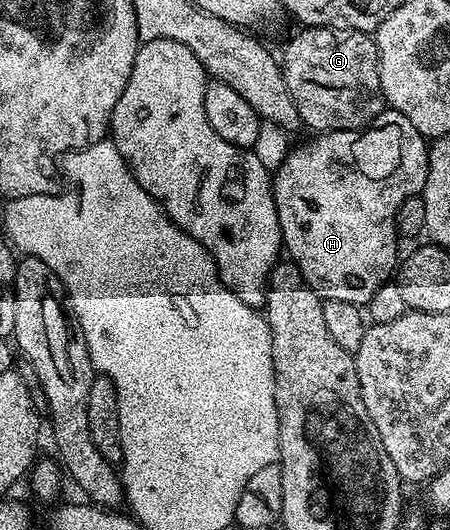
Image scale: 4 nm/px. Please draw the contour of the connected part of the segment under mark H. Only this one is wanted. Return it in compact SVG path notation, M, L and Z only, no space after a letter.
M388 108L386 111L378 113L371 120L371 124L364 128L338 129L332 133L316 132L312 137L315 137L312 141L307 141L304 145L297 146L296 149L294 146L273 173L271 190L273 191L273 199L277 207L277 219L281 227L281 235L283 236L283 249L286 256L294 261L295 266L301 271L301 275L307 280L309 287L315 289L318 297L322 297L324 301L341 299L343 303L353 303L363 307L368 304L368 301L373 299L374 293L383 284L392 280L393 274L400 264L401 252L399 253L399 244L401 244L401 238L395 232L397 207L401 203L405 203L405 199L418 197L423 192L425 179L427 178L429 141L428 138L422 137L419 134L417 127L413 127L413 123L409 123L409 119L405 119L405 115L401 115L393 108Z

